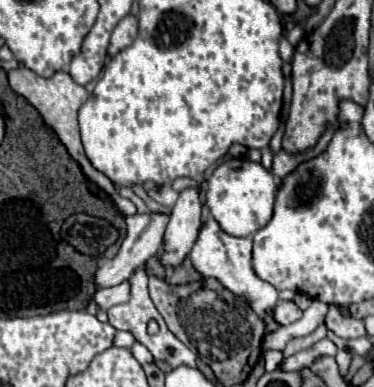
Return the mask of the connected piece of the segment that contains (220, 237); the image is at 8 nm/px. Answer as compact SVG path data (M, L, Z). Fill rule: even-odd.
M211 217L207 219L207 223L201 227L199 231L199 239L197 239L197 245L193 245L191 253L189 253L189 259L193 263L193 267L203 275L203 277L213 277L213 279L219 279L223 287L227 287L231 293L235 293L237 297L245 299L247 305L259 315L259 319L265 323L265 331L267 333L273 333L277 331L281 325L273 319L273 309L277 305L277 289L259 279L251 267L251 247L253 247L253 241L251 237L233 237L229 233L225 233L219 223Z

